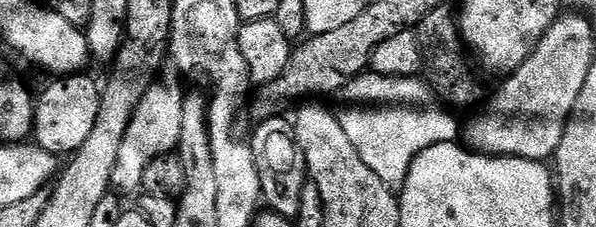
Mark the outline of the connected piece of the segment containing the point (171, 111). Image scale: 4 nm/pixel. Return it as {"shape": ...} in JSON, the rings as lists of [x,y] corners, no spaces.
{"shape":[[[163,71],[148,94],[144,94],[140,106],[136,106],[136,114],[132,114],[132,122],[128,122],[128,134],[124,134],[124,142],[120,146],[120,155],[116,157],[116,170],[112,170],[112,185],[119,193],[137,193],[144,182],[144,170],[148,170],[150,163],[161,156],[171,155],[177,149],[182,129],[180,121],[184,115],[184,89],[181,82],[177,71]]]}

